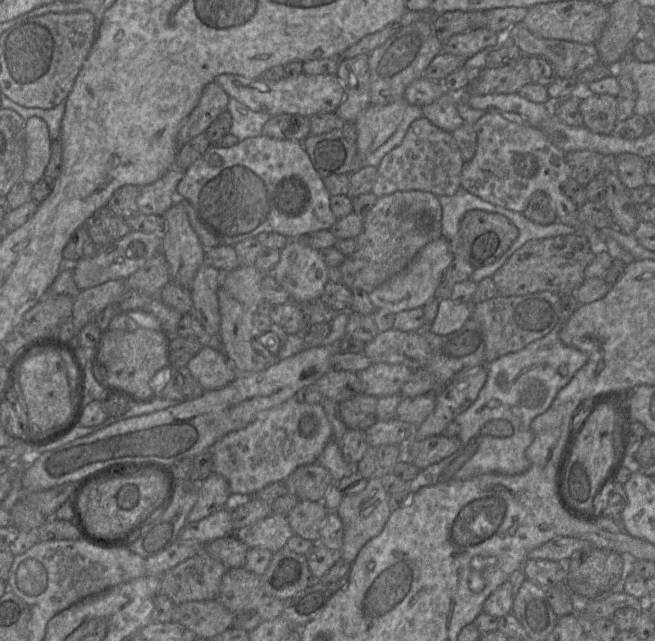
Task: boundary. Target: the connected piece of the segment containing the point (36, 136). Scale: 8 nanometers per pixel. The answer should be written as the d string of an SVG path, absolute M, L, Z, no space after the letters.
M35 116L27 119L23 180L34 185L44 177L51 158L51 146L47 123Z

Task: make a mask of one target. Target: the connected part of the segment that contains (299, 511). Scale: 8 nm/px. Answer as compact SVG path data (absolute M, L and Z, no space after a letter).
M299 501L286 517L294 535L320 543L321 528L328 514L323 502Z

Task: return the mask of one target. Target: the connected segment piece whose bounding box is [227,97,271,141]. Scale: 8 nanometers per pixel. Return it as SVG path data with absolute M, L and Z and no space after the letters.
M231 97L227 105L227 111L232 116L229 133L237 137L239 141L262 135L263 126L271 117L264 112L254 112Z

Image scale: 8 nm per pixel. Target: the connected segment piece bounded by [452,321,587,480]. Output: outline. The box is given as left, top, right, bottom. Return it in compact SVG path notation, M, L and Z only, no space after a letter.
M559 321L549 333L523 349L486 364L487 380L477 399L454 419L460 426L458 438L462 446L475 439L477 451L452 479L467 480L487 473L518 475L530 467L525 451L533 441L531 422L550 407L557 393L587 362L584 352L561 341L562 326L563 322Z

